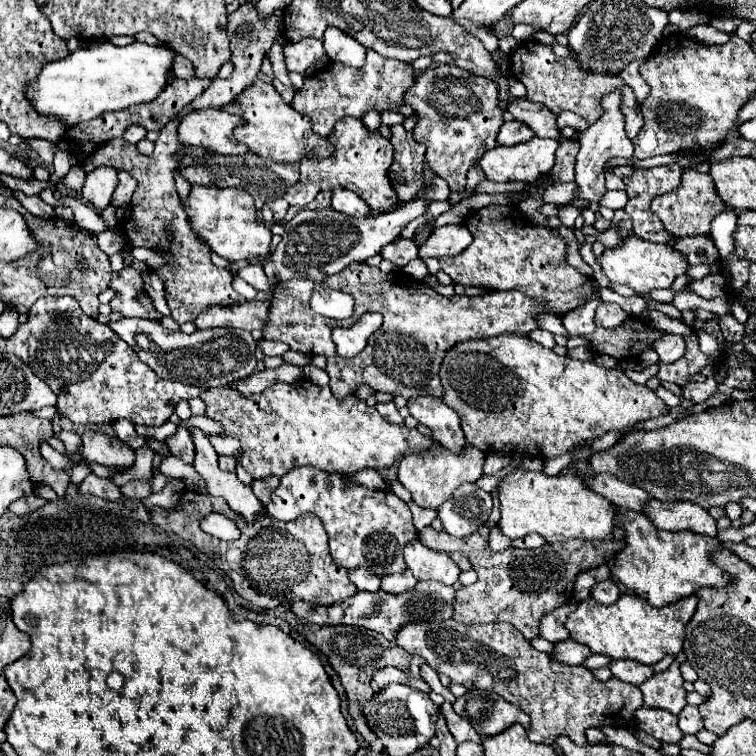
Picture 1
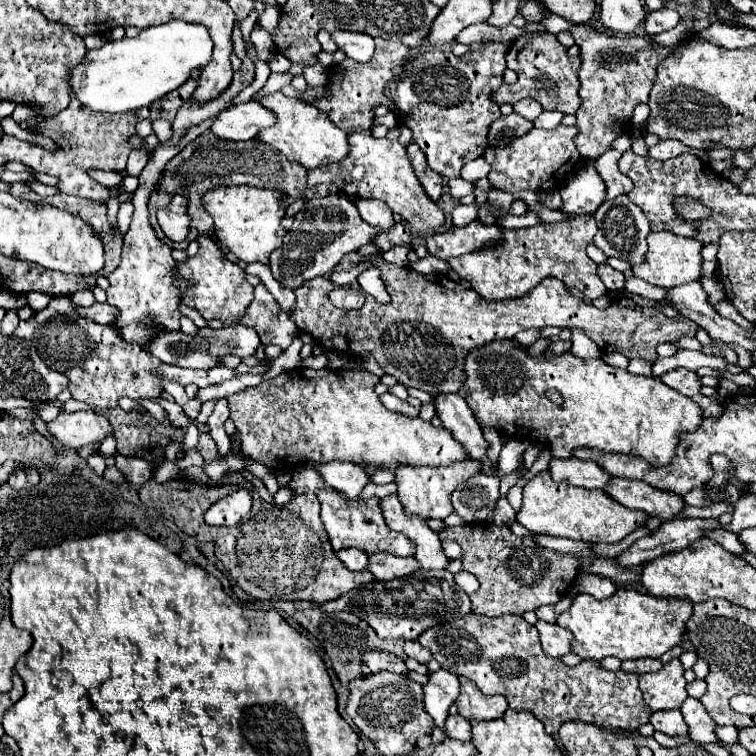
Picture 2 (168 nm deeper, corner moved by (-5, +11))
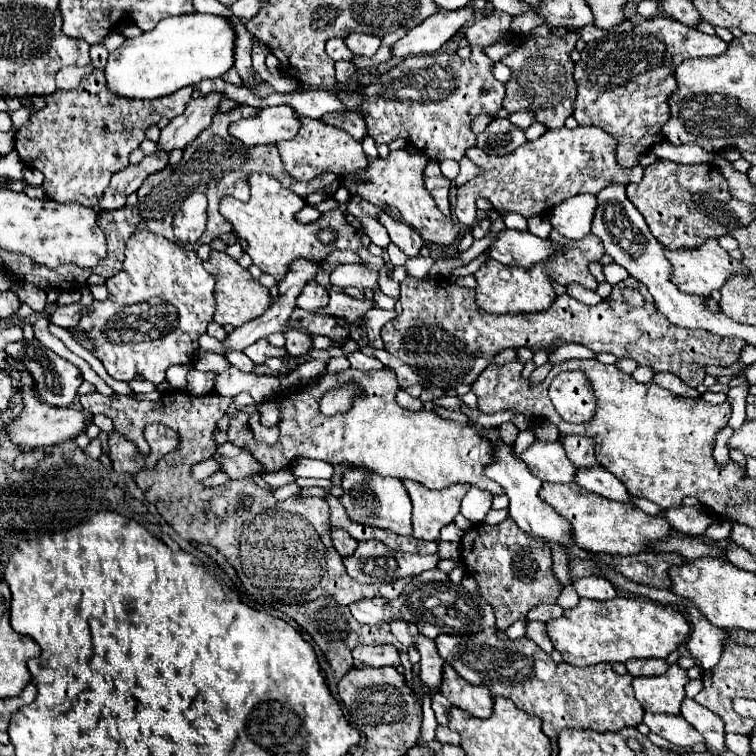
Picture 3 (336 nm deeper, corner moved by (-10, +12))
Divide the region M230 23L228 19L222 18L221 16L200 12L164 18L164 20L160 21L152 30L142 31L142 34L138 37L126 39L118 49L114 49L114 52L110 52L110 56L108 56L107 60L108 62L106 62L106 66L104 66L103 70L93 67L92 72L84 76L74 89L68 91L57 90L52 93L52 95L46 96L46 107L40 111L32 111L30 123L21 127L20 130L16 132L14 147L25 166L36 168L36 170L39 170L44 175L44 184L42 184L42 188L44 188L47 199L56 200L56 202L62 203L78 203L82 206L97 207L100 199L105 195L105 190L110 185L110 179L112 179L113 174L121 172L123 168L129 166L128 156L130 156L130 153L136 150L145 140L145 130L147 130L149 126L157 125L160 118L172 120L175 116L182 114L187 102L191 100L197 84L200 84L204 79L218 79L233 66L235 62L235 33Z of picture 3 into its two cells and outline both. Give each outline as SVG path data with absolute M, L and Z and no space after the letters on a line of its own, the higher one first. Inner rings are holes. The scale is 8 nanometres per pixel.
M194 12L164 18L152 30L142 31L138 37L126 39L118 49L109 53L108 62L104 66L107 92L119 99L144 102L173 95L186 86L197 86L204 79L220 78L235 62L235 33L230 23L221 16Z
M93 67L92 72L84 76L74 89L57 90L45 97L46 107L40 111L32 111L30 123L16 132L14 147L25 166L36 168L44 175L42 188L44 188L47 199L97 207L110 185L113 174L129 166L128 156L145 140L145 130L149 126L157 125L160 118L172 120L175 116L182 114L194 91L195 86L186 86L162 99L144 102L143 100L119 99L107 92L103 70Z

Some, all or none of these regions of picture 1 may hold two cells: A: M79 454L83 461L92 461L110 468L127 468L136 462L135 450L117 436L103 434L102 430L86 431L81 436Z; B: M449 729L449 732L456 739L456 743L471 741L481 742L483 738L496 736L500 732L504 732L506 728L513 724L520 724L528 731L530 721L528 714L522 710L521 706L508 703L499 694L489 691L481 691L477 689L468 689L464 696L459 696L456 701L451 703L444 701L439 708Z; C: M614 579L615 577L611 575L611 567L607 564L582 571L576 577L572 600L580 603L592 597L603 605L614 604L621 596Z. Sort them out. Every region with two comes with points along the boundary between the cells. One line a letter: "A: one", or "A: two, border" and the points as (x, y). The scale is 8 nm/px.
A: one
B: two, border (453, 703), (452, 707), (483, 737)
C: two, border (611, 577), (597, 583), (590, 590), (591, 596)

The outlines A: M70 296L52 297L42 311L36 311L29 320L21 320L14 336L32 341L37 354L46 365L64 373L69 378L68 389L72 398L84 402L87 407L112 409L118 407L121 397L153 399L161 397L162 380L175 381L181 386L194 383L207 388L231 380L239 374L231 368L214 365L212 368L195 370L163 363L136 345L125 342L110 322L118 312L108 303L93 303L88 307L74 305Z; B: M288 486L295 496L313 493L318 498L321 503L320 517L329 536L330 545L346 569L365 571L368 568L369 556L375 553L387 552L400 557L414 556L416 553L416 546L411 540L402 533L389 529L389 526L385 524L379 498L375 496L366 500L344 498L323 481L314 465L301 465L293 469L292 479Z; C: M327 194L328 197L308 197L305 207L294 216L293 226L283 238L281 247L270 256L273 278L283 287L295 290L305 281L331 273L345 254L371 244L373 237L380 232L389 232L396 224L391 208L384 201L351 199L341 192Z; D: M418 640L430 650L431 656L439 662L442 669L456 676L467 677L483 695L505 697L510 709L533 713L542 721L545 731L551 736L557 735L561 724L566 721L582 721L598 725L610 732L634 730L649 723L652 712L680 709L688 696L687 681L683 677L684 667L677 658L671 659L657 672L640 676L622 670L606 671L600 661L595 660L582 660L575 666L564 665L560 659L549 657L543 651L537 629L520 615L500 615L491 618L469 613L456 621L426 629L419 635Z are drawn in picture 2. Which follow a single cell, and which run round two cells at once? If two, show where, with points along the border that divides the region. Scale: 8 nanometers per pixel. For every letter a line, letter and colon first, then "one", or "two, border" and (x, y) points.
A: two, border (74, 305), (75, 311), (80, 316), (101, 324), (109, 324)
B: two, border (336, 552), (340, 548), (356, 547), (368, 556)
C: two, border (351, 199), (359, 215), (367, 223), (375, 226), (380, 231)
D: two, border (638, 676), (638, 689), (651, 712)

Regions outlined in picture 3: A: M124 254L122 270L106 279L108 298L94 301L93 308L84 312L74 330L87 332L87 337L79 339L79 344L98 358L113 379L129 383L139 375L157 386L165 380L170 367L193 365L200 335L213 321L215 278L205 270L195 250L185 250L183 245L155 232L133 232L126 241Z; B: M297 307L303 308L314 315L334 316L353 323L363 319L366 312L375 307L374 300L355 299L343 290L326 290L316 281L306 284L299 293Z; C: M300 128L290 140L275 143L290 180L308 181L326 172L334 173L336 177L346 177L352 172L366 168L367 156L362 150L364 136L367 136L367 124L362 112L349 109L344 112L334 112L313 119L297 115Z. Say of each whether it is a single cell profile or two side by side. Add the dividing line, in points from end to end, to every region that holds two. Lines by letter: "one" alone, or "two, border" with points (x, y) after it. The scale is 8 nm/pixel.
A: one
B: two, border (329, 291), (328, 303), (311, 312)
C: two, border (320, 119), (341, 127), (360, 141)

